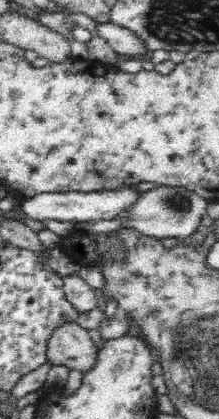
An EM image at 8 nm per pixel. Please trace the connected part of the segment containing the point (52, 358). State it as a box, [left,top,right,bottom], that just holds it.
[45,320,96,371]

